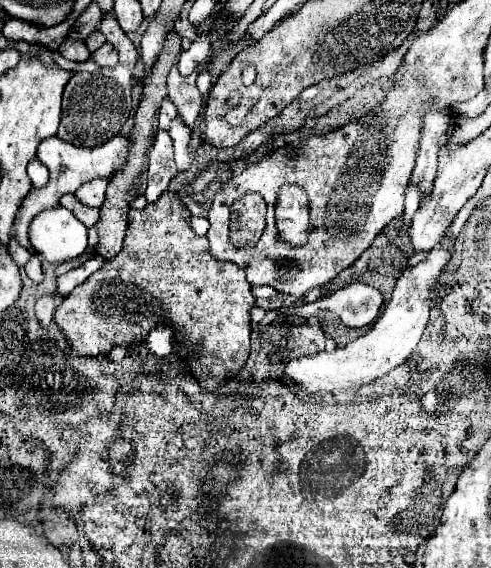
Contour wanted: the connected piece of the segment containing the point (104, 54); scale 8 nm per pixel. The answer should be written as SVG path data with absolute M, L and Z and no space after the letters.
M104 43L100 49L96 49L88 61L94 61L100 67L114 67L118 63L118 53L114 51L114 47L110 43Z

